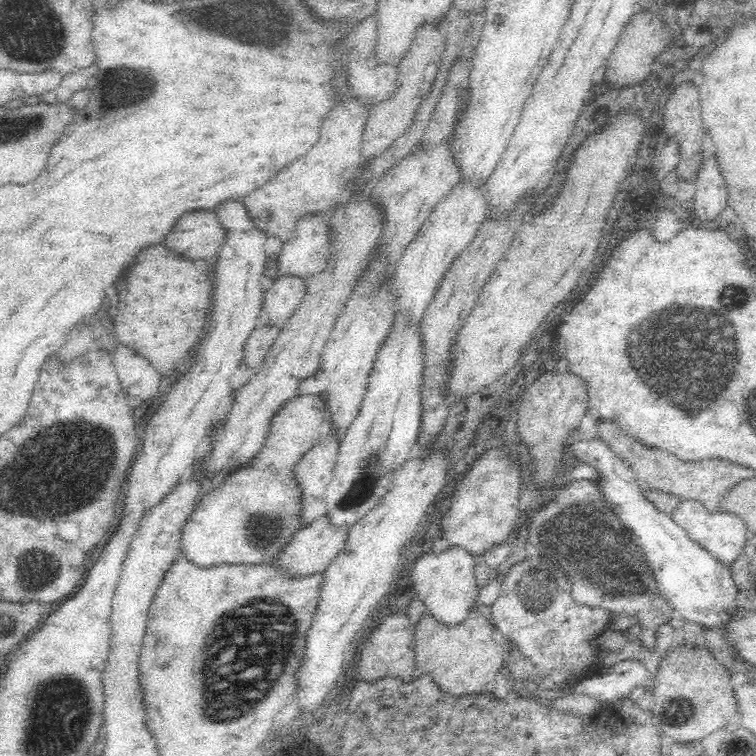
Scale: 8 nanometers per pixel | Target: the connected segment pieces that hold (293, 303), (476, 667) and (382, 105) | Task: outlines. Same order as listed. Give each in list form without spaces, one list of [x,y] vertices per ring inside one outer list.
[[[281,274],[265,284],[263,306],[269,312],[268,322],[286,322],[300,306],[306,291],[306,279],[301,276]]]
[[[478,611],[458,626],[440,624],[425,613],[417,623],[413,638],[415,644],[415,676],[430,677],[440,692],[450,696],[490,694],[494,690],[494,678],[500,674],[498,666],[504,664],[501,644],[494,642],[496,632],[490,622]]]
[[[426,26],[422,30],[418,30],[418,36],[412,44],[410,54],[406,56],[406,60],[398,66],[398,76],[396,76],[396,90],[386,96],[384,100],[376,102],[372,106],[372,114],[366,122],[366,130],[364,130],[364,140],[362,140],[362,156],[378,156],[380,150],[384,150],[400,132],[404,132],[410,122],[412,116],[416,112],[418,100],[422,94],[426,94],[426,90],[430,88],[430,82],[436,74],[437,63],[440,56],[444,52],[444,38],[438,34],[436,28]]]

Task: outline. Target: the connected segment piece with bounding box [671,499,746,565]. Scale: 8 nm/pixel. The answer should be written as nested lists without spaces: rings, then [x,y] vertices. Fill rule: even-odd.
[[[679,499],[676,509],[672,512],[671,520],[680,526],[693,542],[696,542],[702,549],[708,550],[711,556],[717,558],[718,562],[724,565],[732,564],[744,549],[742,546],[746,544],[746,538],[744,538],[746,526],[740,516],[728,514],[728,512],[712,514],[704,508],[701,502],[696,500]]]

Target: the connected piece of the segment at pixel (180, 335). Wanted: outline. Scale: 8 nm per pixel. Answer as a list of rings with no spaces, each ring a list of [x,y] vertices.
[[[158,244],[146,248],[146,252],[128,266],[120,282],[120,306],[118,316],[114,318],[118,342],[146,358],[160,376],[178,374],[180,362],[192,358],[194,346],[198,346],[208,330],[212,304],[209,276],[204,276],[193,261]]]

